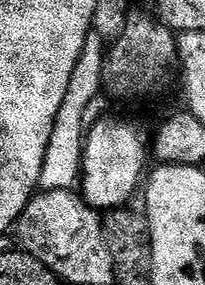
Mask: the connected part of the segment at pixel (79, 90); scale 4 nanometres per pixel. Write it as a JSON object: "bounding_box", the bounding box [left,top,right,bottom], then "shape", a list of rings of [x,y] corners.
{"bounding_box":[39,30,105,192],"shape":[[[93,30],[87,35],[85,50],[81,50],[81,58],[77,66],[73,66],[73,74],[69,78],[69,90],[65,94],[65,102],[61,102],[61,110],[57,110],[57,118],[53,122],[53,134],[49,134],[49,146],[45,150],[45,166],[41,166],[39,188],[45,192],[53,190],[71,190],[80,183],[83,174],[83,146],[85,143],[85,129],[89,120],[86,120],[87,107],[95,100],[95,95],[103,88],[103,57],[105,55],[105,42],[101,34]]]}

